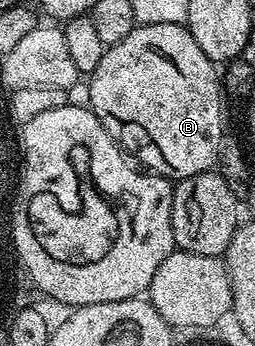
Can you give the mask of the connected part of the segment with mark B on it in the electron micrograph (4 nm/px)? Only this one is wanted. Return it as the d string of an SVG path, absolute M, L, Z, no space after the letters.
M184 24L136 25L129 37L110 44L104 50L101 65L97 65L97 69L89 76L89 82L92 91L91 112L99 118L101 125L105 125L120 148L128 156L136 155L140 159L138 162L148 172L178 181L216 166L225 143L225 92L216 64L205 57L205 53L201 53L201 45L193 41L191 32Z

